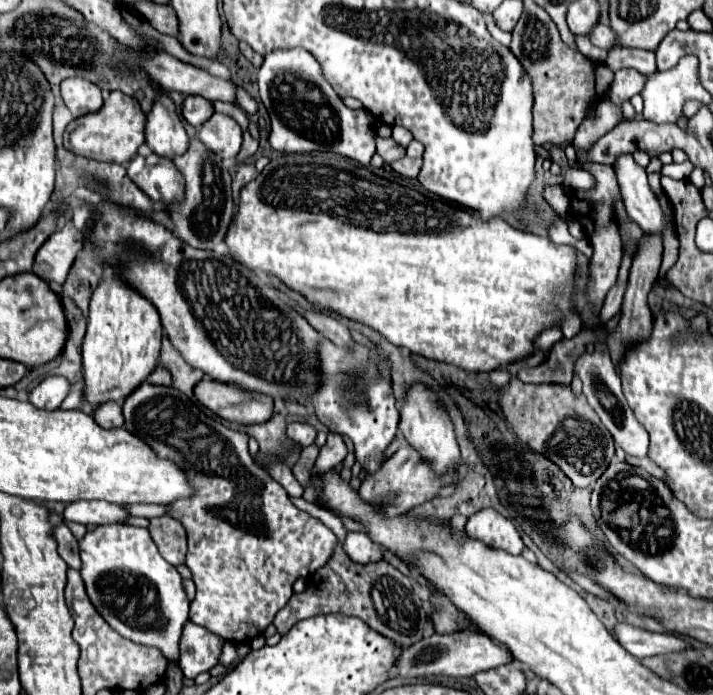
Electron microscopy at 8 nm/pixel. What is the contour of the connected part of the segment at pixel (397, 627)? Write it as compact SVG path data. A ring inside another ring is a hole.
M338 545L330 563L310 575L306 587L306 591L294 593L286 607L282 607L282 611L278 611L274 617L274 625L280 635L286 635L290 627L302 619L320 613L344 613L366 621L374 631L396 641L400 647L410 647L422 639L426 625L426 611L422 601L414 593L410 579L386 561L360 565L344 553L342 545Z

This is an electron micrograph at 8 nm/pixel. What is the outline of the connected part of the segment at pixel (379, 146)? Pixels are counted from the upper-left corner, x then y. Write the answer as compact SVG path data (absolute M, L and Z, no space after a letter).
M376 139L376 151L382 155L386 163L394 163L406 155L406 149L400 147L394 139Z

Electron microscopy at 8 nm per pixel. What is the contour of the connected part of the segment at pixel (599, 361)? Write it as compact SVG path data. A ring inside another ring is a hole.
M596 345L594 353L584 353L580 355L576 369L574 369L582 383L584 383L584 395L588 397L588 403L594 407L594 411L598 413L600 421L606 425L606 429L612 433L614 441L624 449L626 455L634 455L634 457L646 457L648 451L648 433L646 429L634 419L634 413L630 411L622 389L620 389L620 377L614 371L614 365L610 363L610 355L606 351L606 345Z

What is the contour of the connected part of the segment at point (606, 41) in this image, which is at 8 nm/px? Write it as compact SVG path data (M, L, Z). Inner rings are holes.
M602 23L590 33L590 41L592 41L596 47L602 47L602 49L606 49L606 51L614 49L614 47L616 47L614 43L618 43L614 31L612 31L608 25L602 25Z

